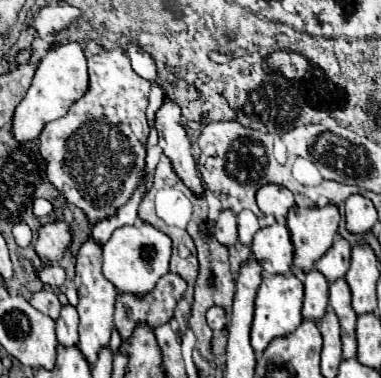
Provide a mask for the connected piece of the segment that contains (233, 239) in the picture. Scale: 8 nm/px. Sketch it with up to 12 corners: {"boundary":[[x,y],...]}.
{"boundary":[[223,209],[215,237],[223,245],[237,243],[237,215]]}

